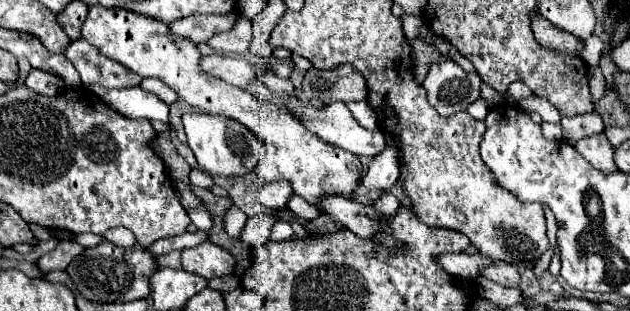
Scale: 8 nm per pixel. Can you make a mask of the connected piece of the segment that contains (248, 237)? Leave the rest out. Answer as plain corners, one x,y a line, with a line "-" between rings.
266,213
266,215
258,215
246,221
242,233
240,233
240,241
244,241
246,245
264,245
270,239
270,229
276,223
276,213

